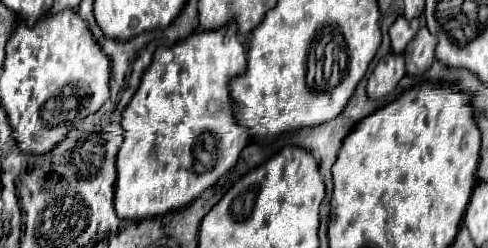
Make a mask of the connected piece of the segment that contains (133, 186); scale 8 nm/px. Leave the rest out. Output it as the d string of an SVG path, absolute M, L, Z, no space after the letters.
M228 23L216 31L198 31L172 47L160 47L152 65L144 71L142 83L134 99L122 113L122 145L118 149L116 167L116 215L120 219L146 219L182 209L198 199L206 189L214 187L238 161L240 151L248 145L248 131L236 125L232 101L228 93L230 81L246 67L246 49L238 39L236 23Z

